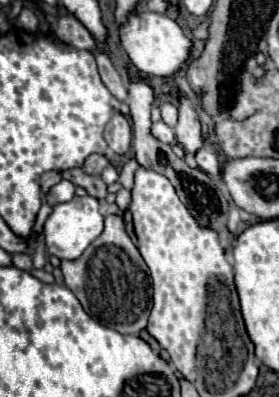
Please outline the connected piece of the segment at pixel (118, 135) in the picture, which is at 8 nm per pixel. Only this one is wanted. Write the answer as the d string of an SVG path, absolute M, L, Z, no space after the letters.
M115 113L109 121L109 125L105 127L105 141L109 145L111 151L115 151L117 155L125 155L131 151L131 123L123 113Z

